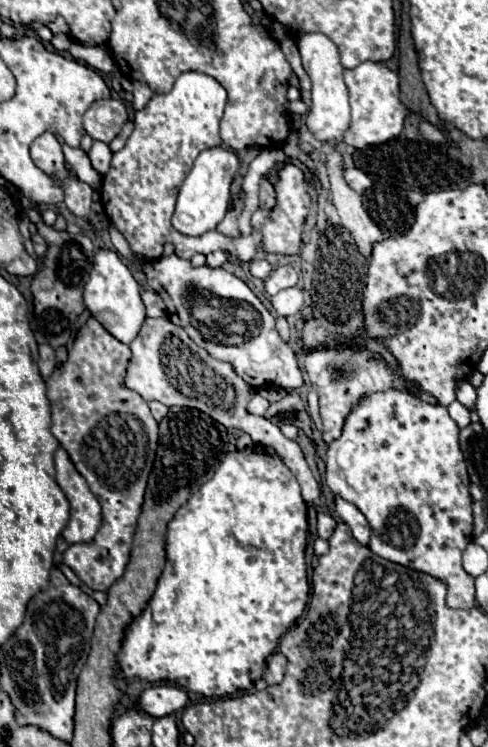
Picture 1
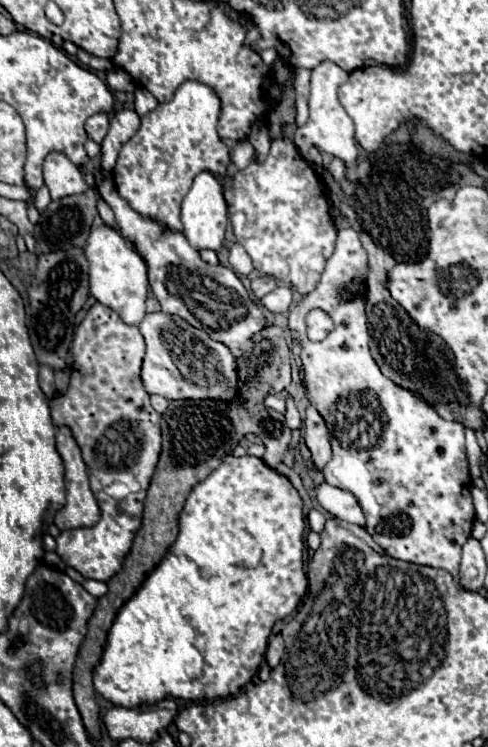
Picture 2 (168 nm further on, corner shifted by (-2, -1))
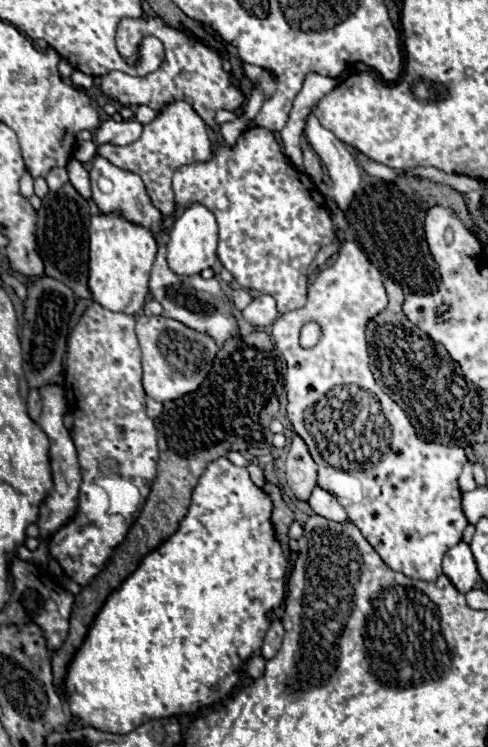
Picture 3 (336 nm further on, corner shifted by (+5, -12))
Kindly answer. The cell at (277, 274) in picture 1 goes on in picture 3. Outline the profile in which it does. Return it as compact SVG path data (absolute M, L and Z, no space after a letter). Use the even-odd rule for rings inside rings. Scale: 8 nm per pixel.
M240 288L240 290L234 292L232 300L234 300L234 306L236 306L238 310L244 310L244 308L250 304L250 300L254 300L254 296L252 296L246 288Z

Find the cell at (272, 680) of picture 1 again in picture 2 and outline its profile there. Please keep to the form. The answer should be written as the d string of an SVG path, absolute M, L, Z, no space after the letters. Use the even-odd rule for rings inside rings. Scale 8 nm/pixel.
M281 633L271 635L271 639L269 639L269 647L267 647L267 653L265 653L265 659L267 659L269 667L275 667L275 665L281 661L283 651L285 651L285 643L283 643Z

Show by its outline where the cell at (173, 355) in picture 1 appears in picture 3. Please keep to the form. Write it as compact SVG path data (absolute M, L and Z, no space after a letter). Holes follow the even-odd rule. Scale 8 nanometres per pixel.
M138 316L136 336L142 350L142 384L146 394L158 402L176 400L178 396L196 392L202 386L202 380L206 380L218 352L212 338L166 316Z

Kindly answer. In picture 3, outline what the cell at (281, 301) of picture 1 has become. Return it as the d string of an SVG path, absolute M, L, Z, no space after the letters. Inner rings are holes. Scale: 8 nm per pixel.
M264 294L264 296L256 296L252 300L252 304L242 310L242 316L254 326L266 328L266 326L274 324L274 320L278 318L278 308L274 304L274 298Z

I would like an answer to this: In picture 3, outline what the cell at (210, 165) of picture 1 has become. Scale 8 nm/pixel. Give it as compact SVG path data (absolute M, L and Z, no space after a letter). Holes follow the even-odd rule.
M190 204L184 214L172 224L172 234L168 242L168 266L176 274L200 274L204 268L210 268L216 262L216 244L218 244L218 226L214 214L204 204Z

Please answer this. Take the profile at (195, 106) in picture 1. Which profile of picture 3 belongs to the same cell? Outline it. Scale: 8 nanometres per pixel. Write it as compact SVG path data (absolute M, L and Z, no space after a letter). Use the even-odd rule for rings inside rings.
M184 100L172 102L164 112L160 112L150 124L144 126L142 136L136 142L132 142L130 146L102 144L102 146L98 146L98 154L104 156L106 160L110 160L114 166L138 174L144 180L144 186L146 186L146 192L148 192L152 204L162 212L162 216L172 216L176 212L176 200L174 200L174 192L172 192L174 172L182 166L210 162L214 158L204 120Z

